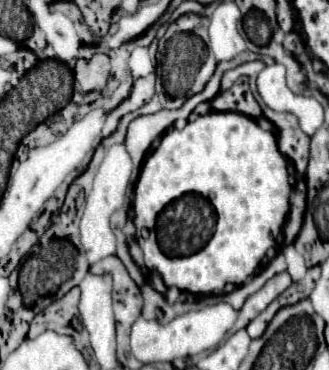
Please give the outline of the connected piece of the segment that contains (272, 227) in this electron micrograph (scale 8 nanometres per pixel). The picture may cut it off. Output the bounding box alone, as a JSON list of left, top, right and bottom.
[134,112,290,294]

